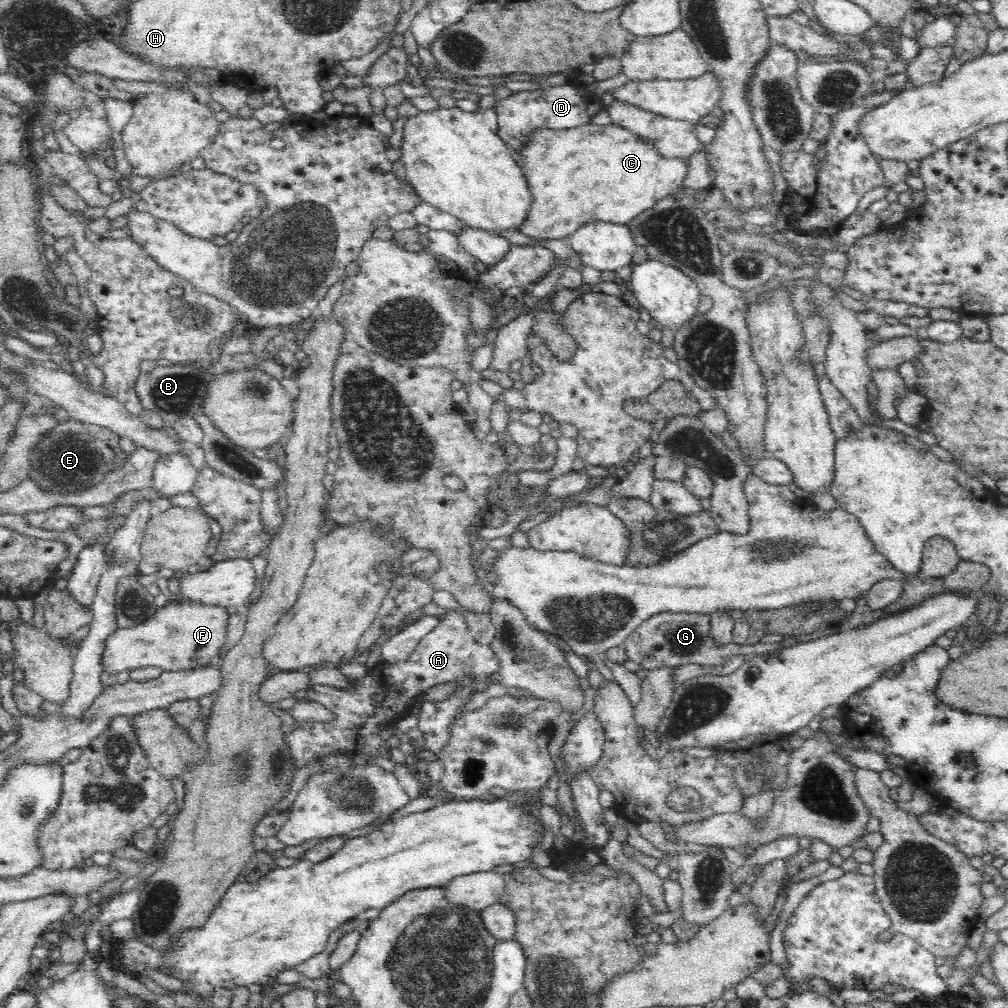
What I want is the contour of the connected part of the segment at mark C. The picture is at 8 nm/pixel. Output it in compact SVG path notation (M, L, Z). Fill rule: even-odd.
M588 122L571 129L534 127L513 153L522 169L532 200L522 224L516 225L515 230L524 234L530 242L537 243L568 240L585 226L599 223L628 225L636 216L664 198L679 195L687 171L687 166L681 160L666 160L658 156L631 132L612 123L596 125Z

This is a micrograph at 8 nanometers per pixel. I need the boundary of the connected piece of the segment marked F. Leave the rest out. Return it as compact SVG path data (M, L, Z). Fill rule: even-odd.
M187 600L182 601L182 604L168 603L158 609L156 616L152 616L143 624L138 624L136 628L128 628L128 630L117 628L104 639L100 657L101 673L118 676L118 674L130 674L130 672L152 668L152 666L170 673L194 672L194 670L205 668L216 659L222 646L228 642L229 618L230 615L226 609L220 606L193 604Z

